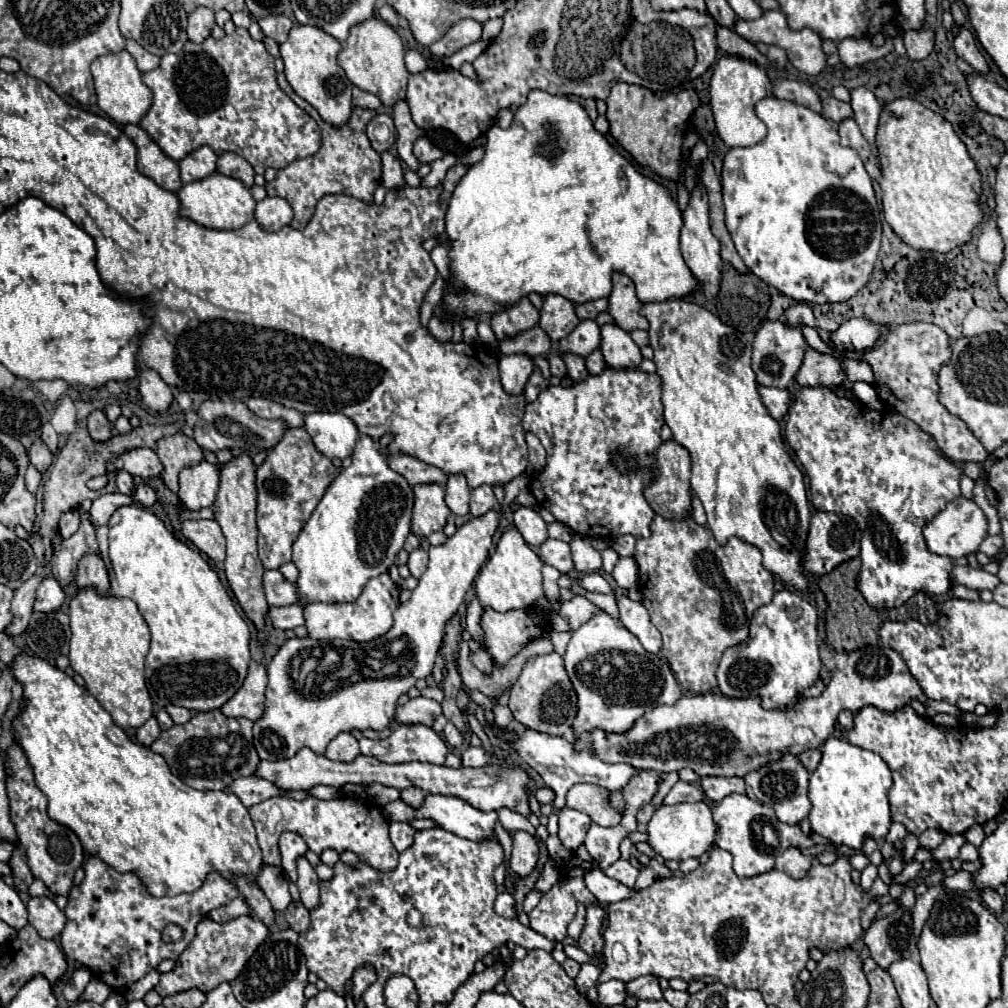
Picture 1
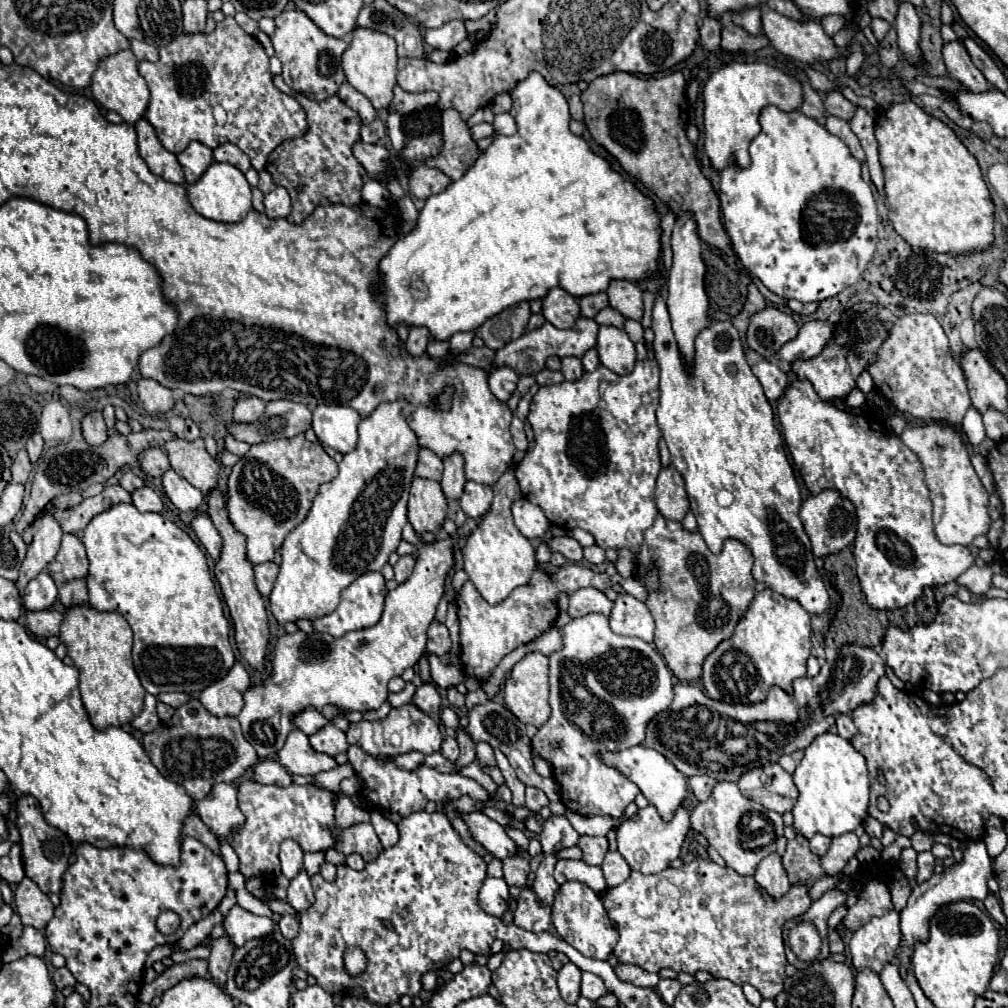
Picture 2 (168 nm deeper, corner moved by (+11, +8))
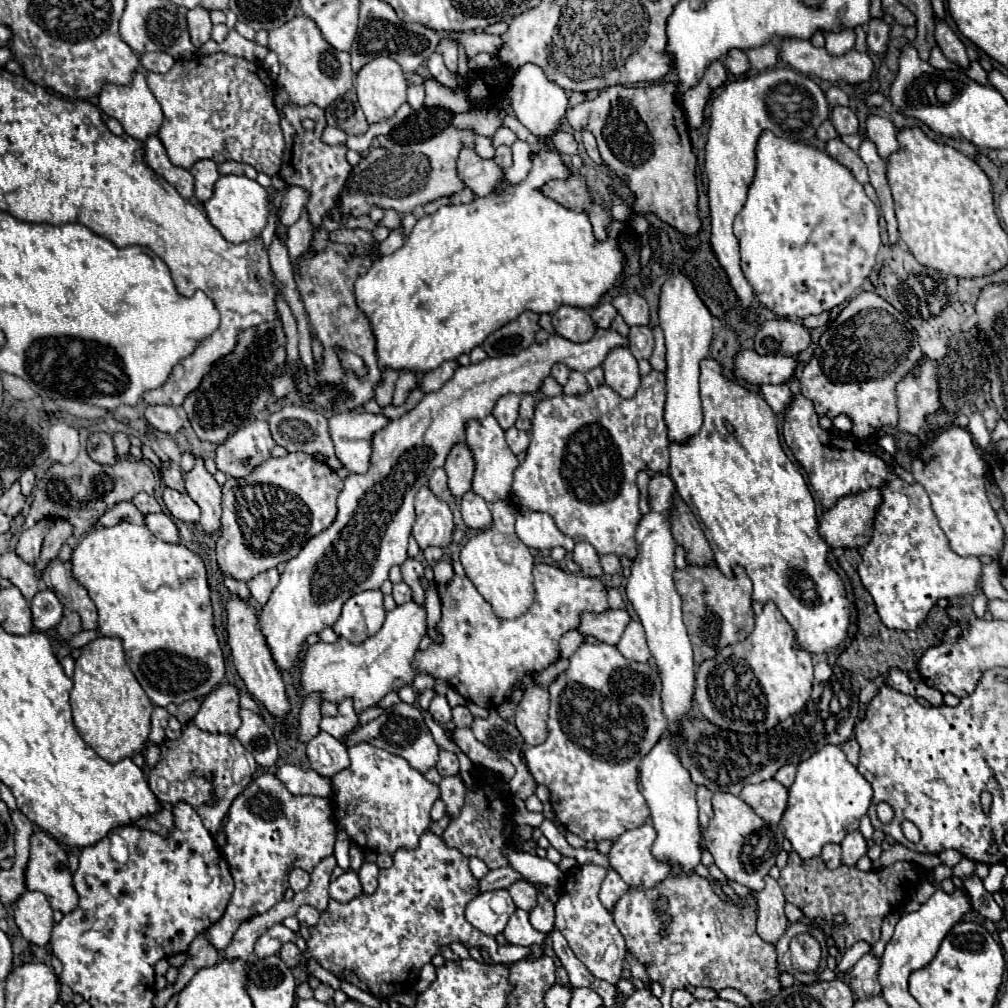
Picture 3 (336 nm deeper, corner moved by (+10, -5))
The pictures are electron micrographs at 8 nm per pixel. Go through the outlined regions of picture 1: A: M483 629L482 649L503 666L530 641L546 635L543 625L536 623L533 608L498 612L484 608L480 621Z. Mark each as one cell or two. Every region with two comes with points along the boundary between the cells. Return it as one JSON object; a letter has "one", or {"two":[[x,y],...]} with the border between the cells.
{"A":"one"}

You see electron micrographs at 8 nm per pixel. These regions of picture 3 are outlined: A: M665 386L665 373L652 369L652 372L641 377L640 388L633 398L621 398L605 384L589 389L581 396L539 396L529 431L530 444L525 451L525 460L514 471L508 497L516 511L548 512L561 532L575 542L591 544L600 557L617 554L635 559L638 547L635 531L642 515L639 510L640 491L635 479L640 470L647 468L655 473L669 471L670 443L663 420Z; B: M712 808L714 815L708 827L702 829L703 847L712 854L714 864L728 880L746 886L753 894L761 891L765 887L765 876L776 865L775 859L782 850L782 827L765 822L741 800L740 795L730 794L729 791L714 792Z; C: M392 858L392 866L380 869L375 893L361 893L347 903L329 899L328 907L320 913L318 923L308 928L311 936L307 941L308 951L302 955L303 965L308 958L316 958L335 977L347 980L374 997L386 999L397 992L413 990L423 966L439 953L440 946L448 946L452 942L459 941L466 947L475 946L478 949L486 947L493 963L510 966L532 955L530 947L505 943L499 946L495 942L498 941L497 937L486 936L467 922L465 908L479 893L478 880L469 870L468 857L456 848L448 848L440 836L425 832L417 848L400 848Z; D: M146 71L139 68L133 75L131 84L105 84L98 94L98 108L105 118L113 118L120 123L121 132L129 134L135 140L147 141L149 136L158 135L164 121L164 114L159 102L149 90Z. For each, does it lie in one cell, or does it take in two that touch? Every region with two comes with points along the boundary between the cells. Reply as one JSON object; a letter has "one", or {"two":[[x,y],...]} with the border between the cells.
{"A":"one","B":"one","C":"one","D":"one"}

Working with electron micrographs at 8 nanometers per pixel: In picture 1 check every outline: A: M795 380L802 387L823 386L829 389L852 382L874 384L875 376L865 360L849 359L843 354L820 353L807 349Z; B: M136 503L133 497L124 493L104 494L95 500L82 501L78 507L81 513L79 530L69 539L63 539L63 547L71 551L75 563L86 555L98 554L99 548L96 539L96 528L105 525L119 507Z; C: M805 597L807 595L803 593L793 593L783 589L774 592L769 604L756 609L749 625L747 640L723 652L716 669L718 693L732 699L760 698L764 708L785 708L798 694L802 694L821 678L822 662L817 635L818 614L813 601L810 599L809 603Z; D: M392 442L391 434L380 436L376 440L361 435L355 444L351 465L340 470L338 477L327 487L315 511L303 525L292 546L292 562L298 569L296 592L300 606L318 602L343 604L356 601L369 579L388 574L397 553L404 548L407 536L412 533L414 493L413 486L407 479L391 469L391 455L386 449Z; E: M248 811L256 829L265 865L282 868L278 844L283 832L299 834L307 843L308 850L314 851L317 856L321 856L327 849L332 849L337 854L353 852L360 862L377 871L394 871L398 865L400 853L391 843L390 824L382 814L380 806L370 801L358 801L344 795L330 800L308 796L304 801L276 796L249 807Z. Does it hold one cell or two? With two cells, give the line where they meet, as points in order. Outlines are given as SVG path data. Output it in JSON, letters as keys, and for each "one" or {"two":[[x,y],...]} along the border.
{"A":{"two":[[836,353],[835,355],[844,368],[847,382]]},"B":{"two":[[92,501],[87,517],[88,521],[96,527]]},"C":"one","D":"one","E":"one"}

